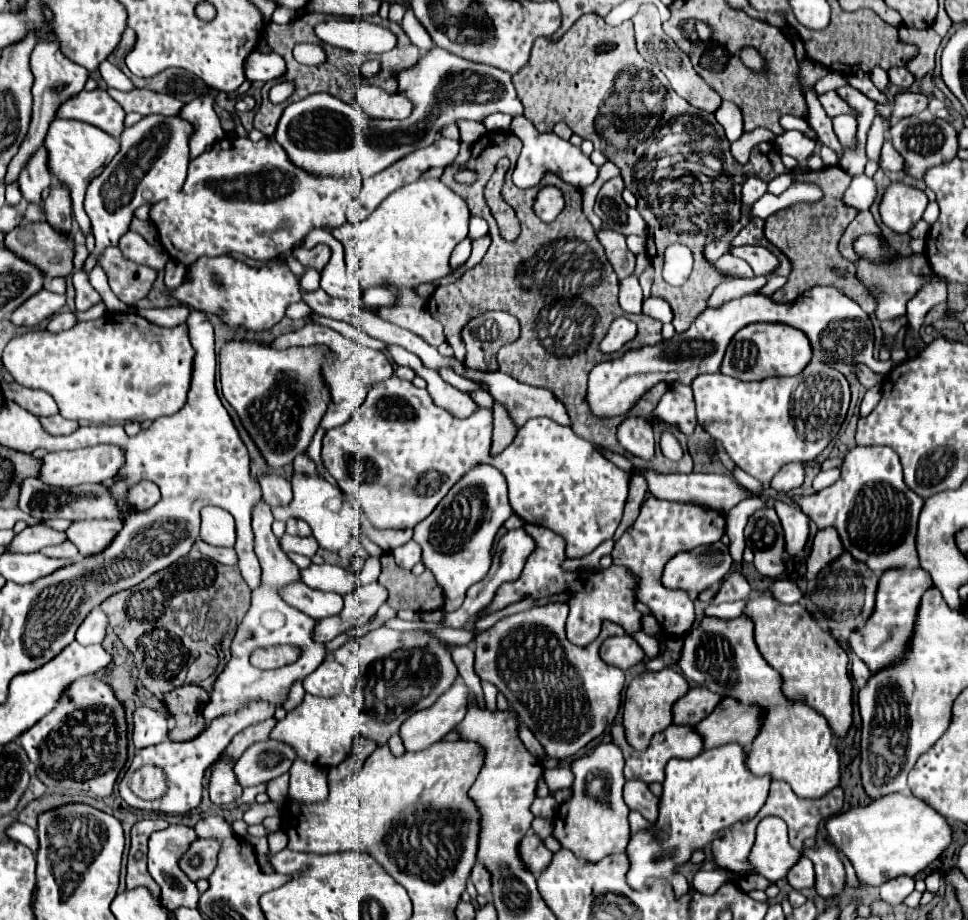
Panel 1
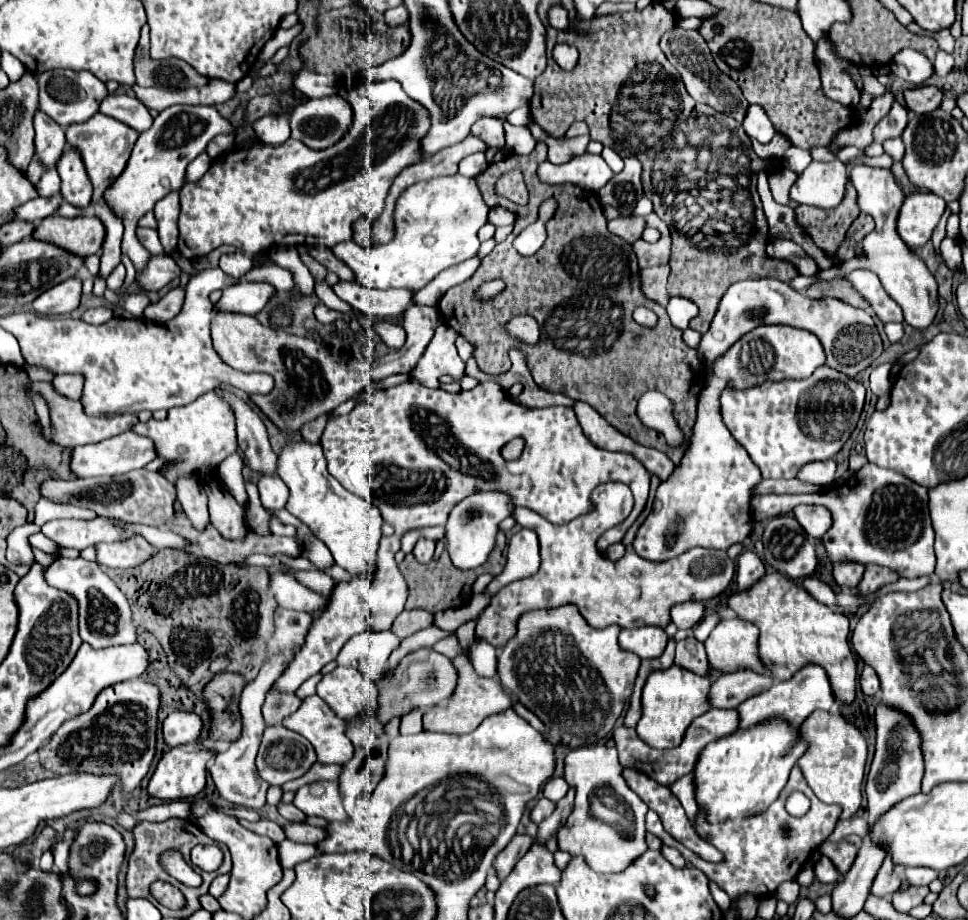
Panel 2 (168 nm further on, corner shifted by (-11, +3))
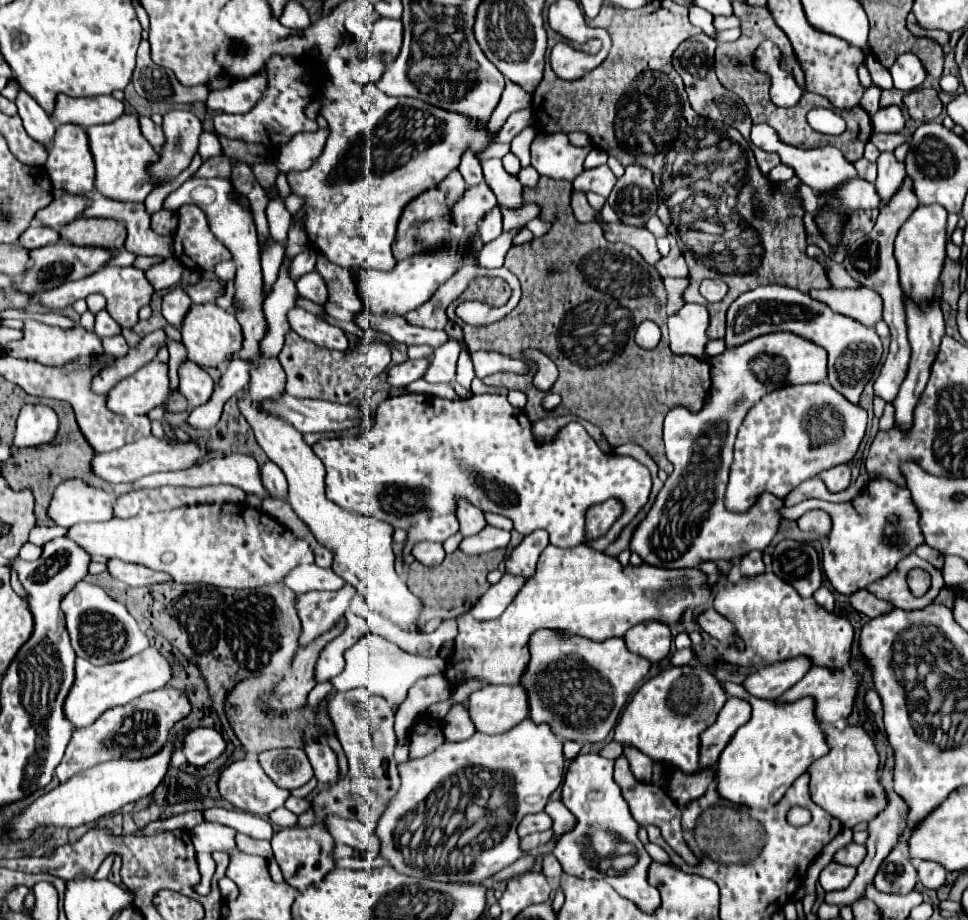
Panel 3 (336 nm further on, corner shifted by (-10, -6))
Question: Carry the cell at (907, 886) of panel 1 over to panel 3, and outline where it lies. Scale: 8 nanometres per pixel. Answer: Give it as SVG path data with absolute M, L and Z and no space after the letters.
M918 862L916 870L918 880L930 890L938 890L946 882L946 870L936 862Z

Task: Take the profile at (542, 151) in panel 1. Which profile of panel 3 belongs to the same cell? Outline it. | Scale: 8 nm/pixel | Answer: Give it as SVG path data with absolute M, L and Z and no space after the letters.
M598 166L598 168L592 168L592 170L584 170L576 178L574 188L578 192L594 192L594 194L600 194L600 196L608 198L614 184L616 184L616 178L610 172L610 168L608 166Z

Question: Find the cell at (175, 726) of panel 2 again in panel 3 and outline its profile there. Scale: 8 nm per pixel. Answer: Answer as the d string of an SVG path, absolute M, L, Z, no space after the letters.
M194 728L186 732L182 740L182 752L186 760L194 766L204 766L210 760L218 758L226 748L222 736L212 728Z

